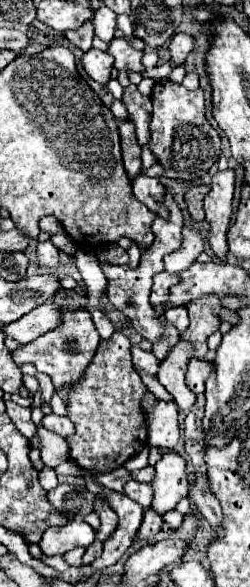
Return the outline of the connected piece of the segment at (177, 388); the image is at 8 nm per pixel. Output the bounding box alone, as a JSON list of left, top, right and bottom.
[158,341,196,409]

